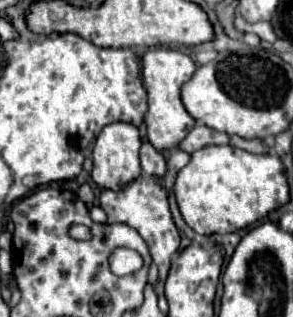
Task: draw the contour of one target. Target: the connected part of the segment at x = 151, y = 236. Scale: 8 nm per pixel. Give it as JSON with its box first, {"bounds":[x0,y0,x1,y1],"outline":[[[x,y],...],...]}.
{"bounds":[99,150,191,282],"outline":[[[173,150],[169,160],[167,160],[167,174],[165,176],[161,176],[161,178],[159,176],[139,176],[137,180],[133,180],[125,188],[103,190],[99,196],[99,206],[105,210],[109,224],[115,224],[115,222],[129,224],[147,242],[151,258],[159,268],[159,280],[161,282],[165,282],[171,258],[179,252],[179,246],[181,246],[181,236],[179,236],[179,230],[177,230],[173,216],[171,216],[171,210],[169,210],[169,192],[173,188],[177,172],[189,162],[189,158],[191,156],[187,152]]]}

